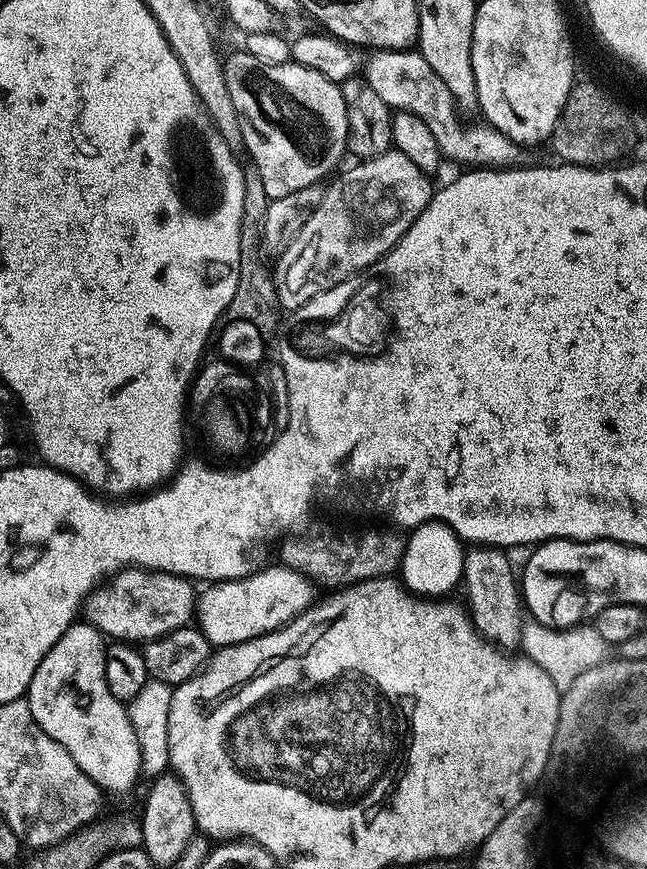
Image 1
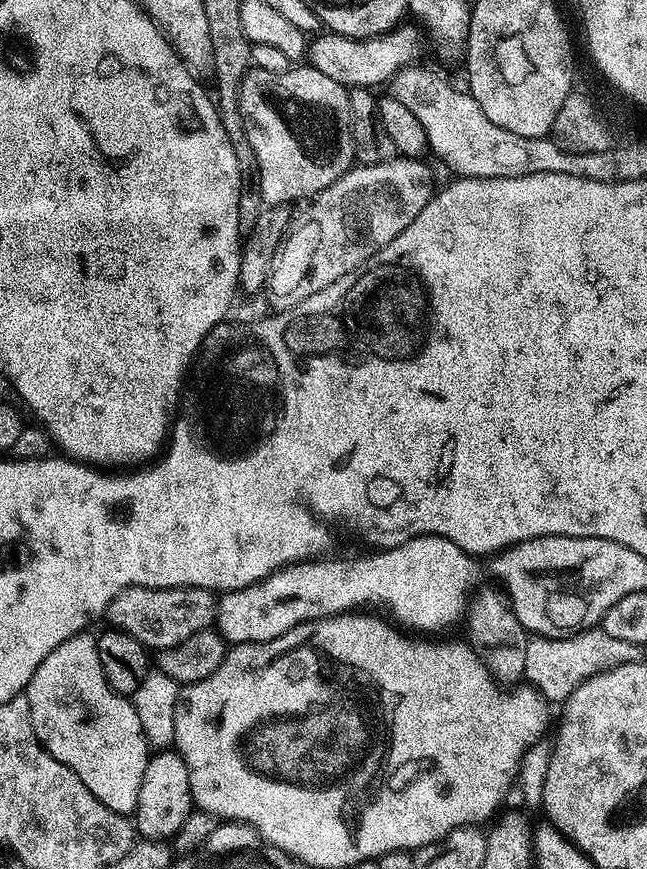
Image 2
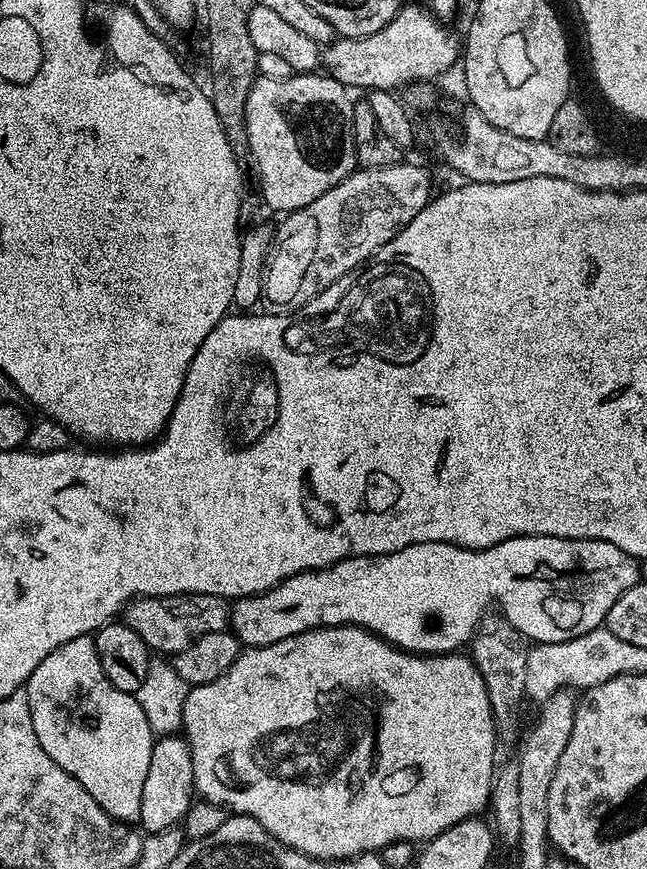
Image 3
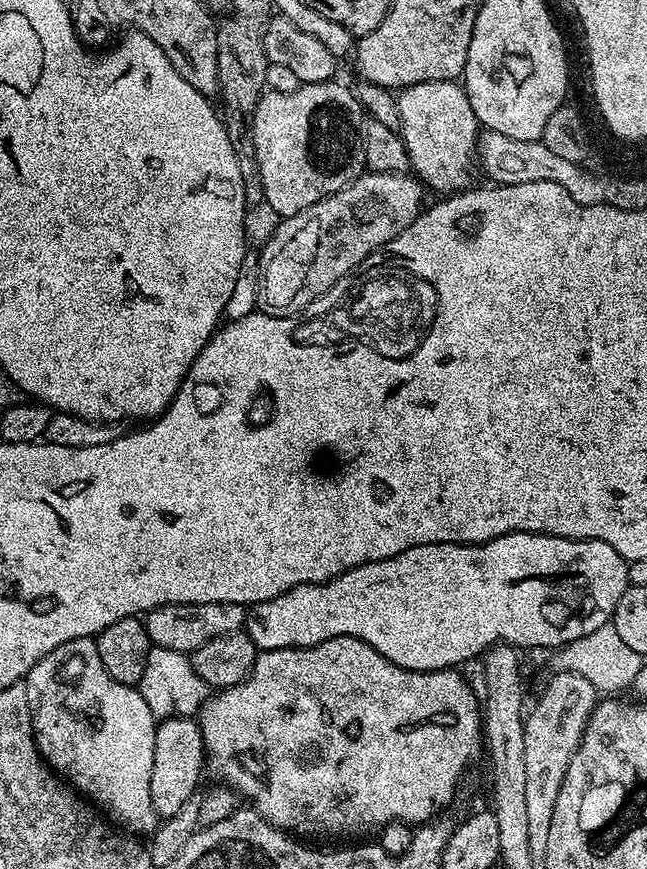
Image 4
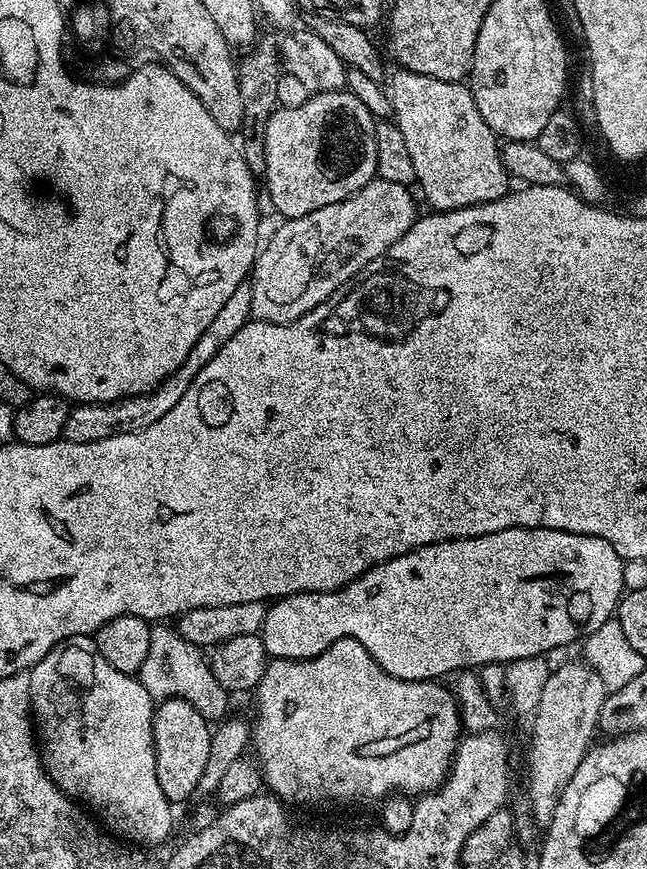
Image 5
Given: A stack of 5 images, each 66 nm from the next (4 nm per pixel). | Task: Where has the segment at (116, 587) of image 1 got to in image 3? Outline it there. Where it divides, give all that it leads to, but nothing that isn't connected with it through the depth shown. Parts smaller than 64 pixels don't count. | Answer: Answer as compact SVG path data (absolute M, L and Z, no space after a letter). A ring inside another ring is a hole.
M198 594L197 596L137 596L128 601L122 612L122 620L123 623L130 626L130 630L134 630L134 634L138 634L138 638L142 638L142 642L148 644L153 653L175 654L184 650L186 646L190 646L190 642L194 642L202 634L225 631L230 624L230 608L221 597L207 596L206 594Z

